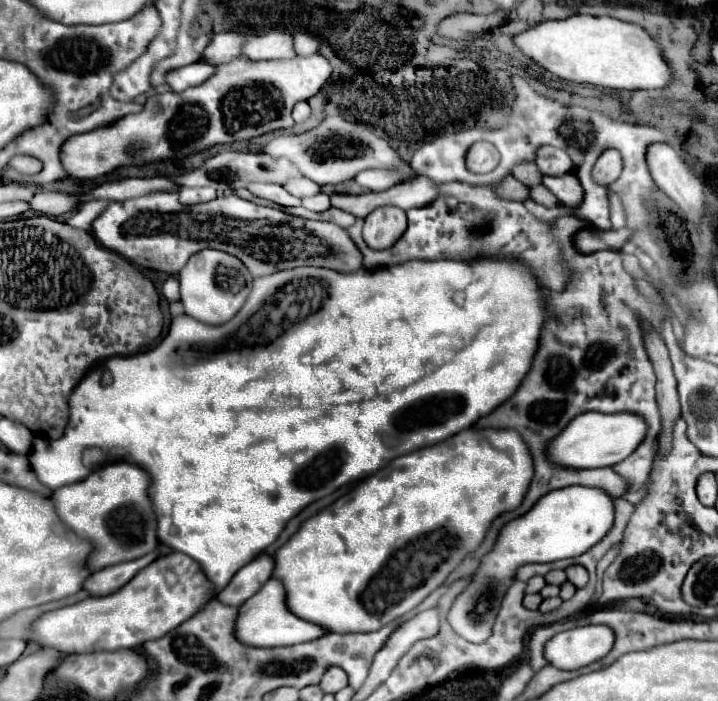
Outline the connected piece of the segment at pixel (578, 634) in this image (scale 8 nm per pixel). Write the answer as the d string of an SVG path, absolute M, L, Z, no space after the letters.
M604 624L578 626L554 636L546 648L546 660L560 670L578 670L602 660L614 646L614 630Z

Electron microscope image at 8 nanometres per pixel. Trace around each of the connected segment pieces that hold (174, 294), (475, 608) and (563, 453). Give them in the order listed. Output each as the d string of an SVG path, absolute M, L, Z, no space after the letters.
M168 278L162 286L162 294L168 302L178 302L180 300L180 292L178 292L178 280L176 278Z
M570 486L542 496L538 504L524 516L508 522L498 536L498 542L490 554L482 558L478 572L472 576L472 584L454 602L448 622L460 636L470 636L470 642L484 642L498 614L500 602L514 578L518 566L532 562L556 562L564 558L574 558L588 552L598 544L614 524L614 496L602 488Z
M584 412L576 416L558 440L550 444L550 456L554 456L554 464L570 464L572 468L608 468L624 458L628 458L646 438L648 424L642 416L632 412L616 412L616 414L602 414L602 412Z

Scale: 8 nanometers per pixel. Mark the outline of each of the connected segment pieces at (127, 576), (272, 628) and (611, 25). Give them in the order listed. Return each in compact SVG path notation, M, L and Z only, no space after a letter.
M156 548L154 552L138 558L138 560L130 560L126 564L114 564L114 568L102 568L98 572L94 572L84 588L90 592L90 594L98 594L98 596L104 596L104 594L110 594L110 592L116 592L118 588L122 588L124 584L128 584L140 570L144 570L150 562L154 562L156 558L162 556L162 550Z
M280 580L266 582L260 592L256 592L250 600L246 600L246 604L240 606L240 616L238 616L238 624L236 624L236 636L244 644L258 646L258 648L292 646L292 644L316 640L326 634L328 634L326 628L322 628L318 624L310 624L290 612L288 604L286 604L286 588Z
M576 14L566 20L548 20L514 36L514 42L526 56L542 64L548 72L570 82L594 84L594 86L614 88L614 90L660 90L660 88L670 86L674 80L674 70L666 62L658 42L644 28L610 18L610 16Z

